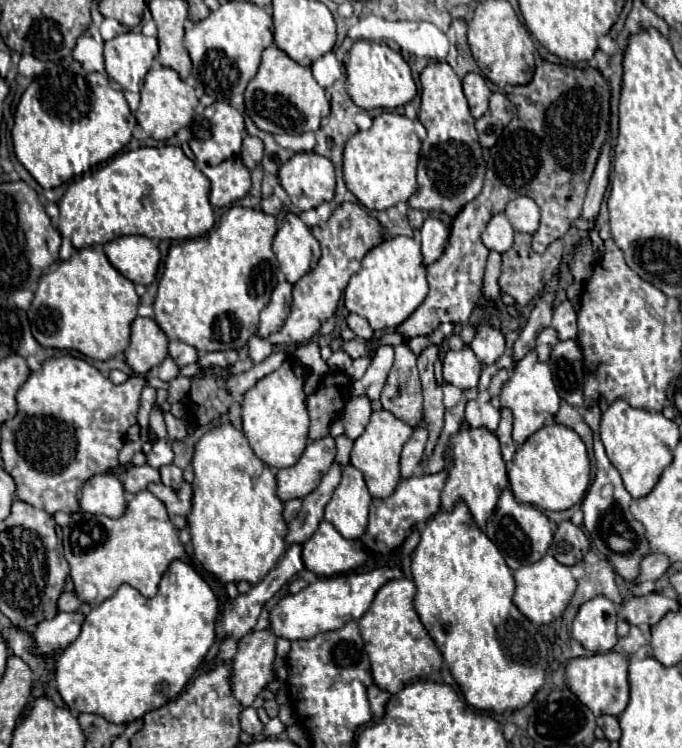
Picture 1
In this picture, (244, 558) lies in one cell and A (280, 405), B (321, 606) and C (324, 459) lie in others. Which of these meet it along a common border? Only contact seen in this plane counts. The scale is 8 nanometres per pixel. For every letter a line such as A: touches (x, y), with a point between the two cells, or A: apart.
A: touches (254, 451)
B: apart
C: touches (275, 490)

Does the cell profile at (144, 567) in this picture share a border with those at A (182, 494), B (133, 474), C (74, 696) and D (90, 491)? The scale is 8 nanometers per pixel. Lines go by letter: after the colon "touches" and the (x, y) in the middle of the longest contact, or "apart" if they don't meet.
A: touches (164, 508)
B: touches (136, 492)
C: touches (136, 588)
D: touches (104, 514)

